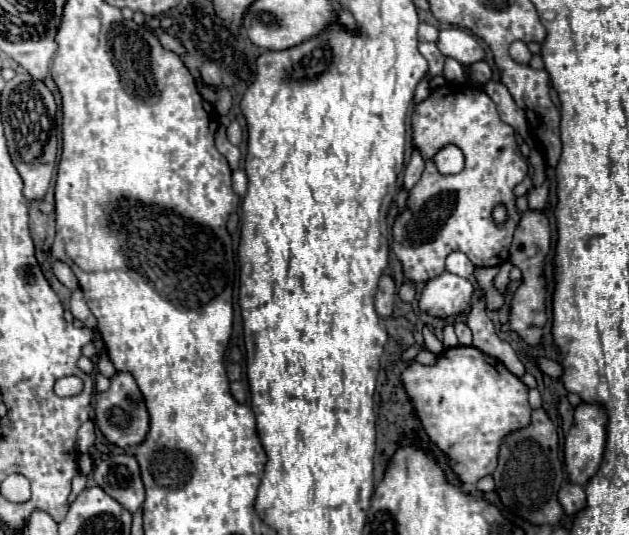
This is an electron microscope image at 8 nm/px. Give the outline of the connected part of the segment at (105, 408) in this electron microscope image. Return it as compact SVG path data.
M117 373L111 377L111 387L105 393L97 395L97 425L103 431L103 435L119 445L119 447L131 447L145 441L149 433L149 413L145 407L145 399L133 379L131 373Z

